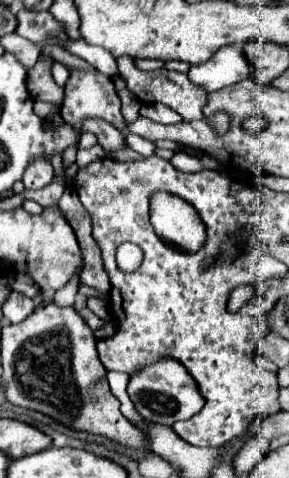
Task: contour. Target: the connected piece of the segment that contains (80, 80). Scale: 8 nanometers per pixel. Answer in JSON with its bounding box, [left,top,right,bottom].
[62,69,124,131]

